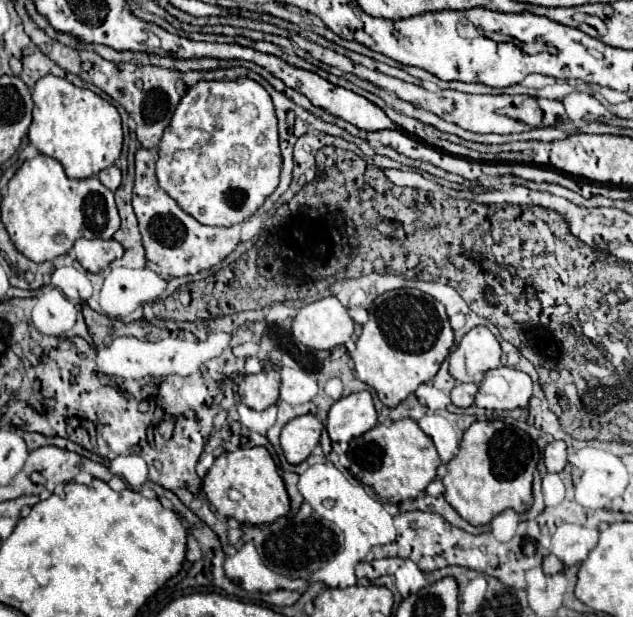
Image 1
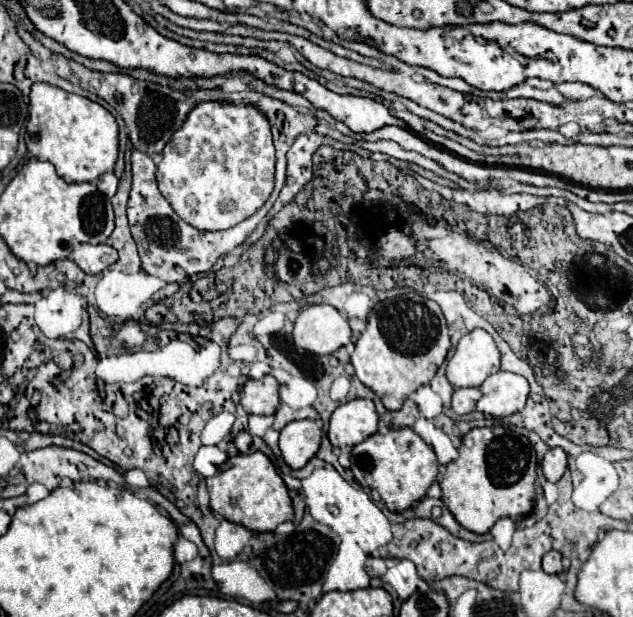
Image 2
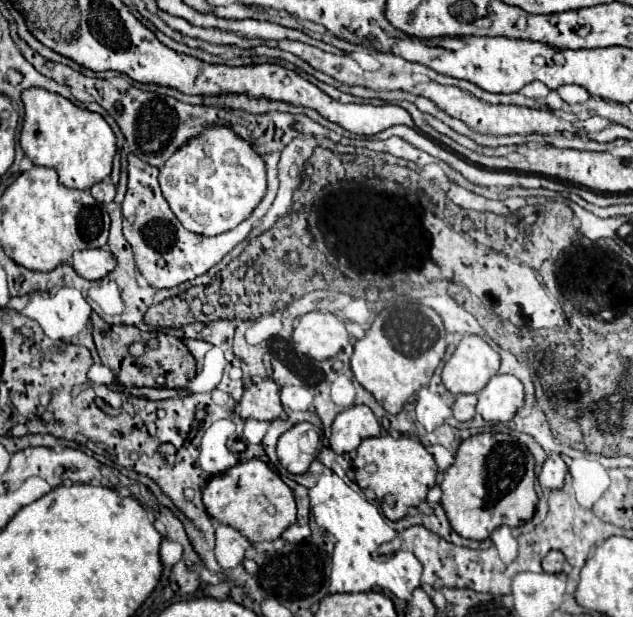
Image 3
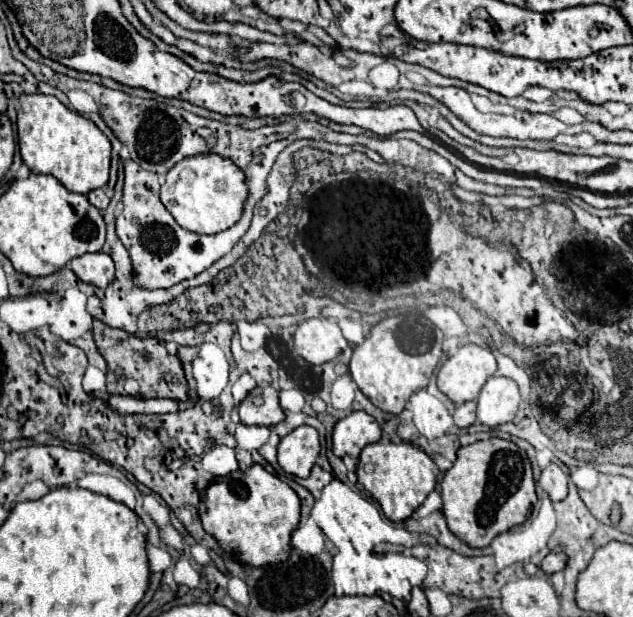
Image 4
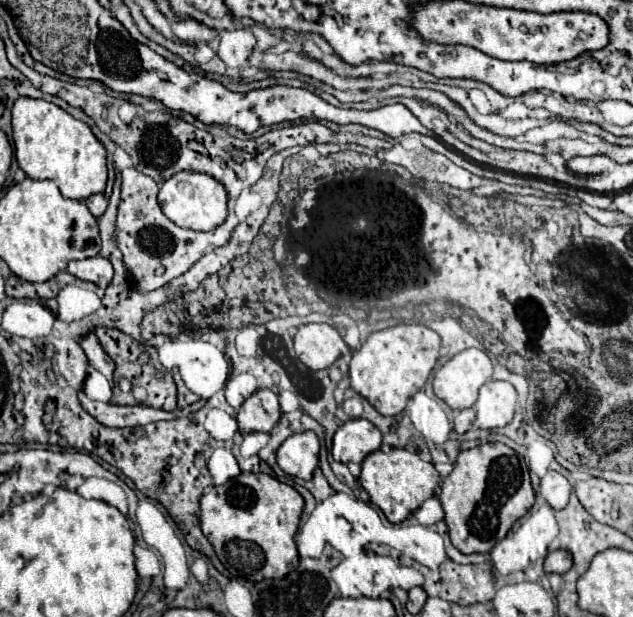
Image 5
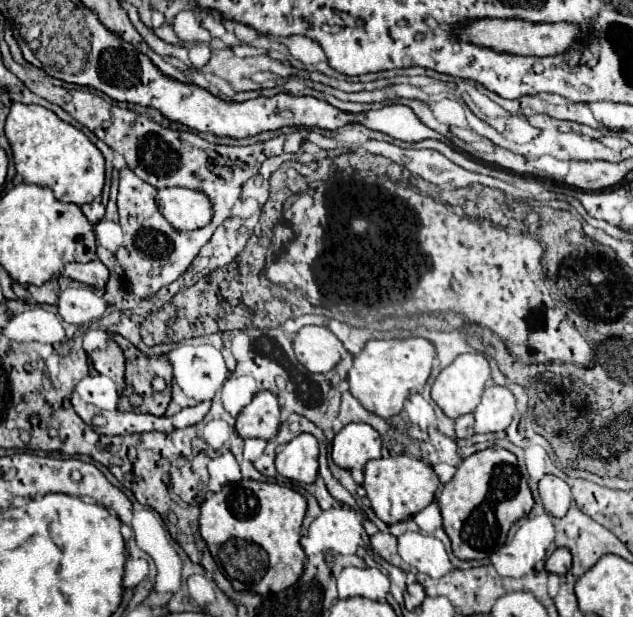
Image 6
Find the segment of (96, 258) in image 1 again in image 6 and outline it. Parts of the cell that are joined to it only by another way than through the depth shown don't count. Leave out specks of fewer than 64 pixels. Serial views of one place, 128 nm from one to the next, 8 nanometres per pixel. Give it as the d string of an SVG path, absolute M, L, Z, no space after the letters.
M90 260L90 262L84 262L84 264L82 262L68 264L64 268L64 276L102 290L106 286L106 282L108 282L110 272L108 272L108 268L100 260Z

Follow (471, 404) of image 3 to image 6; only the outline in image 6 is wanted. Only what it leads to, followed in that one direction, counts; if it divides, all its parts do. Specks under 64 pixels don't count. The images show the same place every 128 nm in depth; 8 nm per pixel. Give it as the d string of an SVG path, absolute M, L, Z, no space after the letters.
M472 414L460 416L460 418L456 420L456 436L458 436L458 438L470 438L470 436L474 434L472 424L474 424L474 416L472 416Z

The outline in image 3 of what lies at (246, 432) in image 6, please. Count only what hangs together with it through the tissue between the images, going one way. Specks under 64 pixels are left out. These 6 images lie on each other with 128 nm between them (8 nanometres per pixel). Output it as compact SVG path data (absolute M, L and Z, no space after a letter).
M264 378L260 384L252 384L250 388L244 390L242 400L238 402L240 416L244 420L254 418L254 420L274 420L274 418L284 418L286 412L280 404L278 396L280 388L272 378Z

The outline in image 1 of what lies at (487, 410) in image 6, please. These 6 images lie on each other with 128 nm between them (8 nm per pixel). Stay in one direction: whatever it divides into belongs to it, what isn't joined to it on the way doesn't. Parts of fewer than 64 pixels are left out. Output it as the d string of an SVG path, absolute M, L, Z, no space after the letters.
M508 366L488 370L478 386L476 406L486 410L514 410L526 406L532 396L532 378Z

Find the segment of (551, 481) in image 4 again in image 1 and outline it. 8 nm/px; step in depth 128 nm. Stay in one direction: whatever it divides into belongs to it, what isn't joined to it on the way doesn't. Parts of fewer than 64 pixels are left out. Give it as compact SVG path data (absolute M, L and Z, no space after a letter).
M552 440L544 450L544 464L548 472L562 472L566 466L566 442Z

